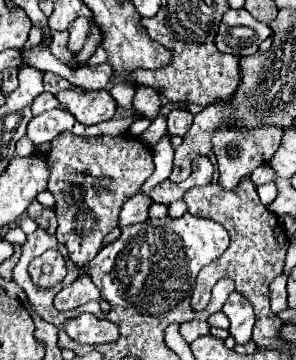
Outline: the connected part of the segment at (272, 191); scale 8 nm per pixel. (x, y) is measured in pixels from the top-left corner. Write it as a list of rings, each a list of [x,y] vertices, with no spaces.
[[[264,184],[258,188],[258,196],[260,196],[260,202],[264,206],[270,206],[272,200],[276,198],[276,186],[274,184]]]

